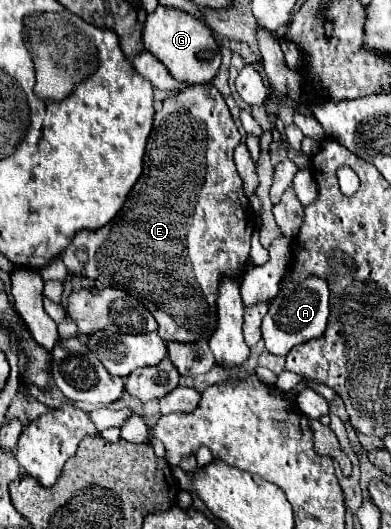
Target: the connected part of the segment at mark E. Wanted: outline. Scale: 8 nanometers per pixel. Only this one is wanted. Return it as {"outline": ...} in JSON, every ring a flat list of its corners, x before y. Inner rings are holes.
{"outline":[[210,83,208,85,192,85,192,87,186,87,184,91,180,91,178,95,174,95,170,99,164,99,162,107,154,115,154,127,152,127,152,133,150,133,150,139,148,139,148,147,146,147,146,155,144,155,144,171,142,171,140,179,132,187,126,203,118,211,118,215,104,229,78,231,74,235,70,247,66,247,66,251,60,255,64,265,68,267,68,273,78,275,78,277,90,277,90,279,94,279,96,287,120,287,122,291,126,291,134,299,142,301,144,307,156,319,158,333,164,341,190,343,190,341,198,341,198,339,210,339,210,335,214,333,214,327,216,327,218,279,222,275,228,275,228,277,242,277,244,275,246,261,250,257,250,237,254,233,254,213,250,209,248,197,244,195,242,179,236,171,236,165,232,163,232,153,234,153,234,147,238,143,240,143,240,133,234,125,234,119,232,119,230,111,228,111,228,105,224,103,222,95,218,93,218,89,214,85,210,85]]}

